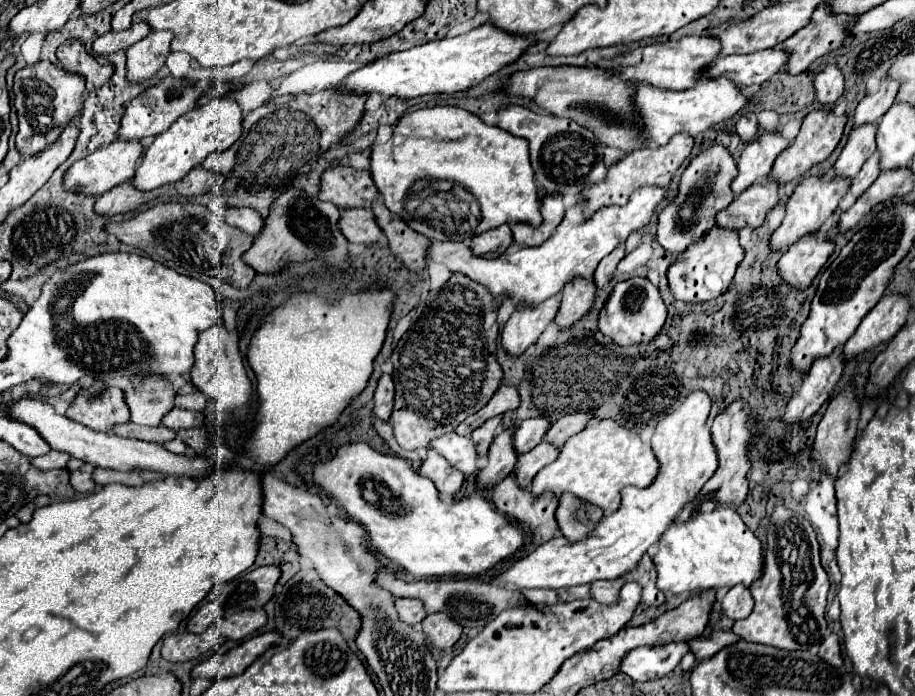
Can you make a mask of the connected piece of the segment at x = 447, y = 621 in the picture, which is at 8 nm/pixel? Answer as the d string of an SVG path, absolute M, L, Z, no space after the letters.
M432 613L422 621L422 631L428 635L430 645L436 649L450 649L462 635L460 623L444 613Z

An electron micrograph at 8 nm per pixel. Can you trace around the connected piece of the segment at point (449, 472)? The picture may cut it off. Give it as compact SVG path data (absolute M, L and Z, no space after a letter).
M428 449L428 457L426 461L422 463L420 467L420 475L422 477L428 477L434 481L436 489L442 493L442 495L454 495L462 483L464 483L464 475L454 469L438 451L434 449Z

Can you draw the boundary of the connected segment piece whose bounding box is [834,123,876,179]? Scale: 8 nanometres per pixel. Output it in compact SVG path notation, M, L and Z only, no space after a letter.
M866 123L862 127L856 127L850 131L848 143L842 149L840 159L836 161L836 175L840 177L850 177L854 179L860 171L860 167L864 165L864 161L876 151L876 125L874 123Z

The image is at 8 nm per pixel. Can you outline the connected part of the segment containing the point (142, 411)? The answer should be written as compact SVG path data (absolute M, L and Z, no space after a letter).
M142 375L142 387L138 391L124 393L126 405L130 407L130 419L136 425L156 427L162 423L162 417L174 407L176 391L168 379L160 375Z

